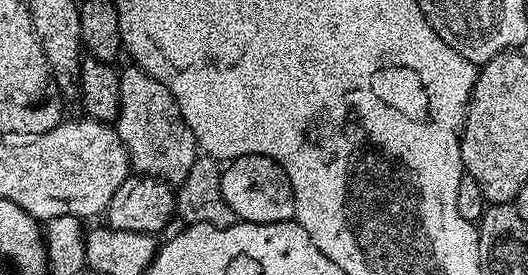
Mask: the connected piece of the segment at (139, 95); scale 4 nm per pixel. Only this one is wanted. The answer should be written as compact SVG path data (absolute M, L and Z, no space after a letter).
M130 63L127 66L118 74L120 115L116 130L130 157L130 168L135 174L154 177L171 187L182 185L184 179L188 179L188 171L192 171L192 163L200 155L196 139L188 123L184 123L184 115L180 115L172 91L137 65Z

